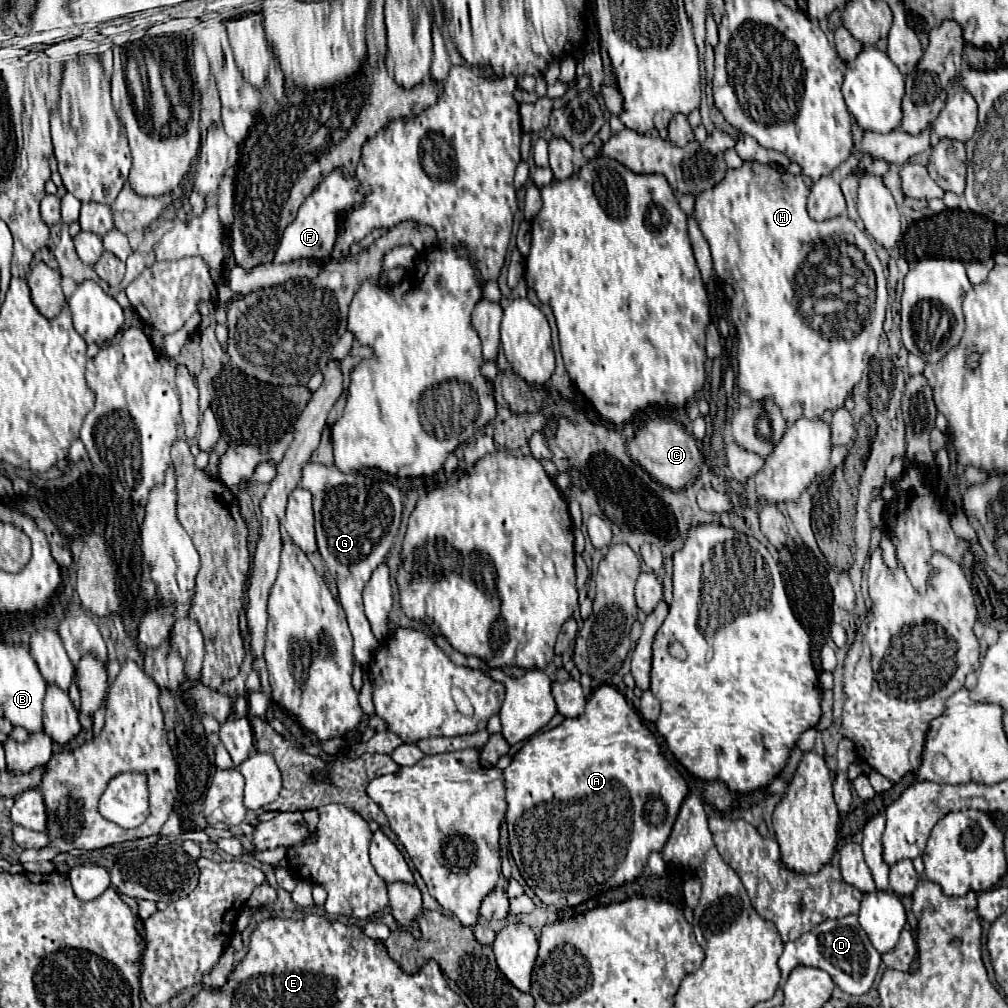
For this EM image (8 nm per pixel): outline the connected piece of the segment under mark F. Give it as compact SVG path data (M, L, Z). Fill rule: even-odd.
M337 168L333 174L329 174L301 204L295 220L285 228L279 248L275 252L275 264L289 264L299 258L317 258L319 262L327 264L331 256L331 248L337 238L339 228L339 214L351 212L355 206L363 202L363 196L359 192L357 178L345 178L343 170Z

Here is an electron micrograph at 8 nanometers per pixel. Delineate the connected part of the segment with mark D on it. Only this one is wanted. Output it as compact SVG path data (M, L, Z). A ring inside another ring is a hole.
M845 916L845 918L835 918L835 920L825 920L819 926L815 926L813 930L801 934L801 938L793 940L793 942L785 942L783 944L783 954L779 958L779 970L781 970L781 982L785 982L785 978L789 976L789 972L797 966L797 964L805 964L805 966L815 966L821 968L825 972L831 974L833 982L847 994L853 996L861 996L867 994L877 968L879 968L881 956L879 952L873 948L873 944L869 942L865 930L859 926L857 916Z

